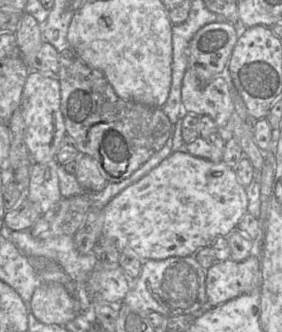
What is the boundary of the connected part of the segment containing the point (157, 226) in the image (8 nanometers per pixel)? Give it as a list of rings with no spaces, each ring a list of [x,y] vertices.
[[[179,150],[172,152],[158,166],[123,189],[103,207],[102,236],[113,239],[120,254],[135,255],[142,261],[193,256],[198,249],[211,247],[216,238],[227,237],[237,230],[238,223],[248,213],[247,207],[246,188],[239,184],[232,168],[222,161],[211,162]]]

